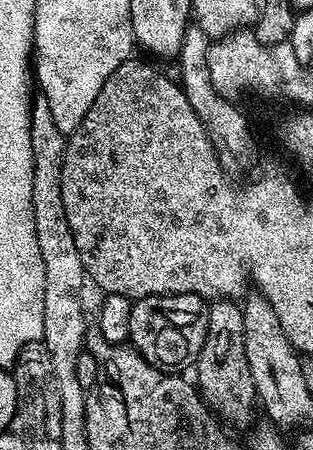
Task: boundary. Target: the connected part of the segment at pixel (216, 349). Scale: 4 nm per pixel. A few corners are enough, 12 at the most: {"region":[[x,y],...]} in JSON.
{"region":[[238,301],[210,303],[193,363],[204,403],[228,427],[257,410]]}

